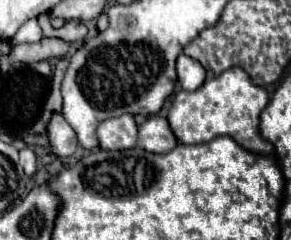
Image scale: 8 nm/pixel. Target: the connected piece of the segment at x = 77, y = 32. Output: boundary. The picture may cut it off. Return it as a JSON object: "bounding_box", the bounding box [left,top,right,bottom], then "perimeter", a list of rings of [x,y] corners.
{"bounding_box":[40,16,88,42],"perimeter":[[[48,16],[40,18],[40,26],[42,26],[44,36],[60,38],[60,40],[66,40],[66,42],[80,42],[88,34],[88,28],[82,22],[66,22],[62,28],[52,28]]]}

